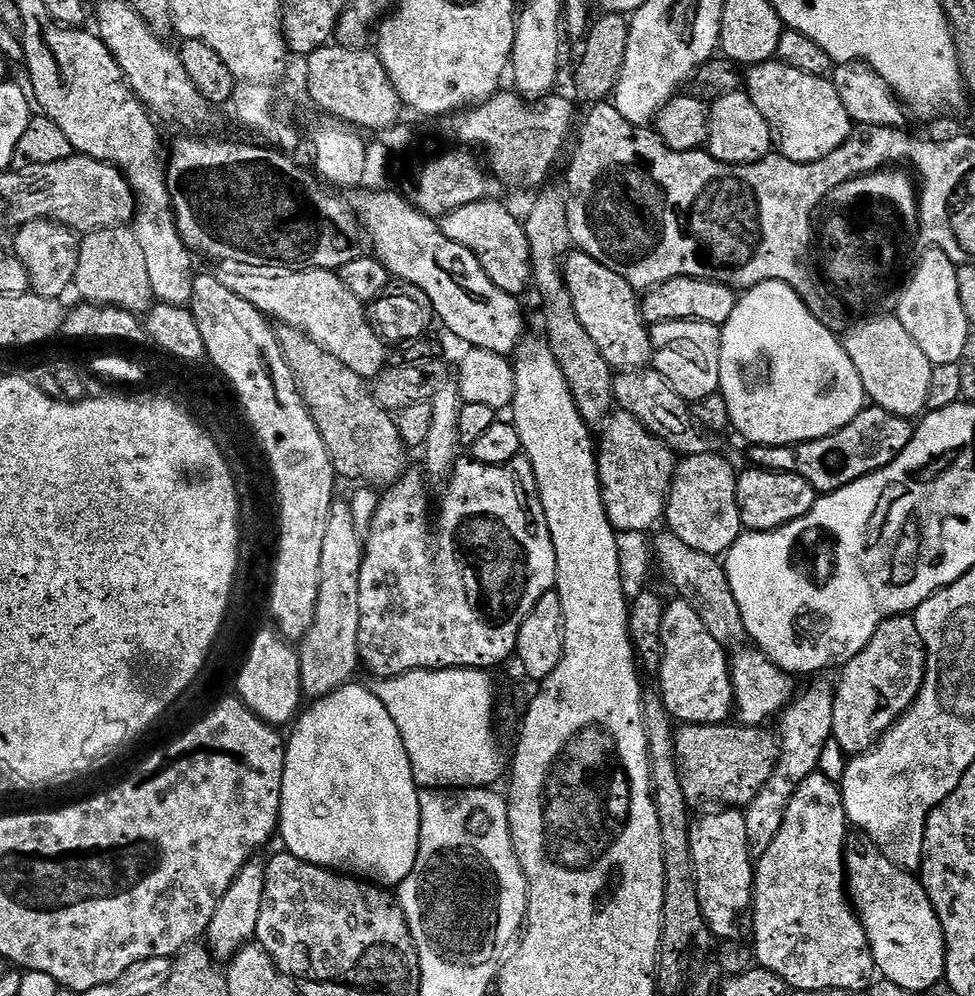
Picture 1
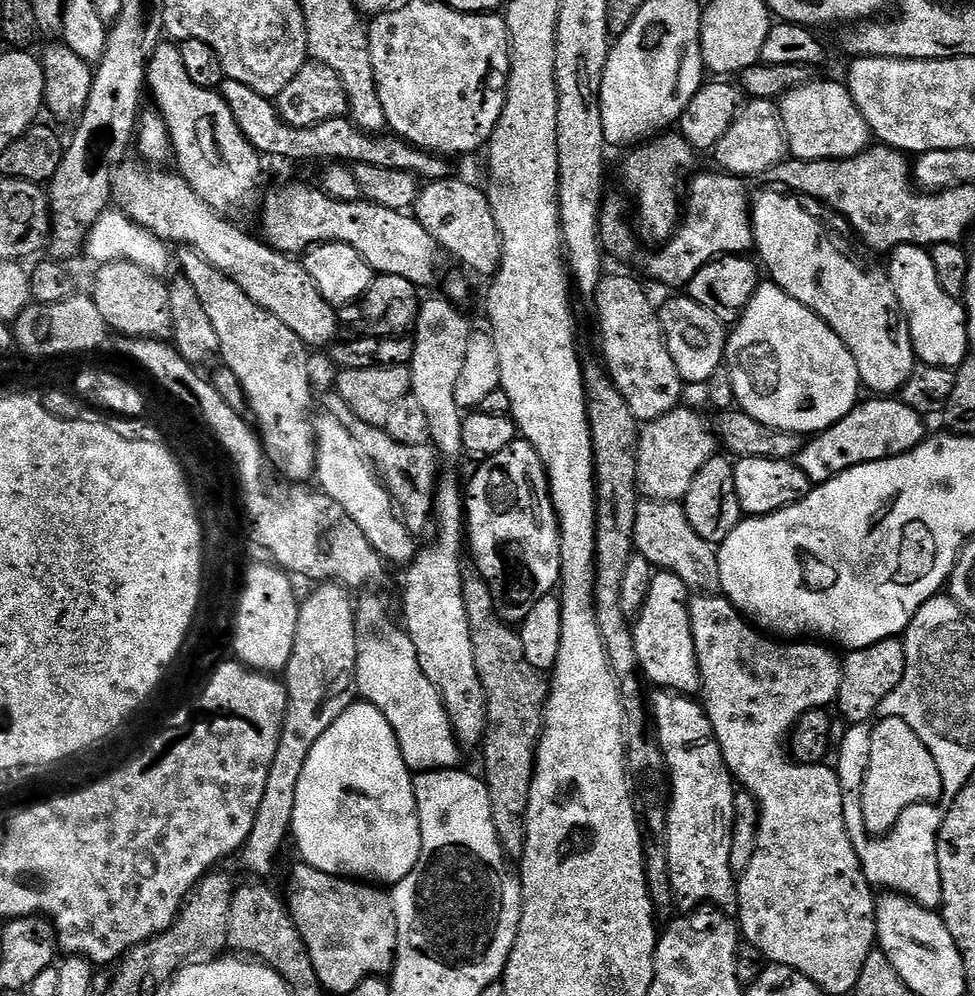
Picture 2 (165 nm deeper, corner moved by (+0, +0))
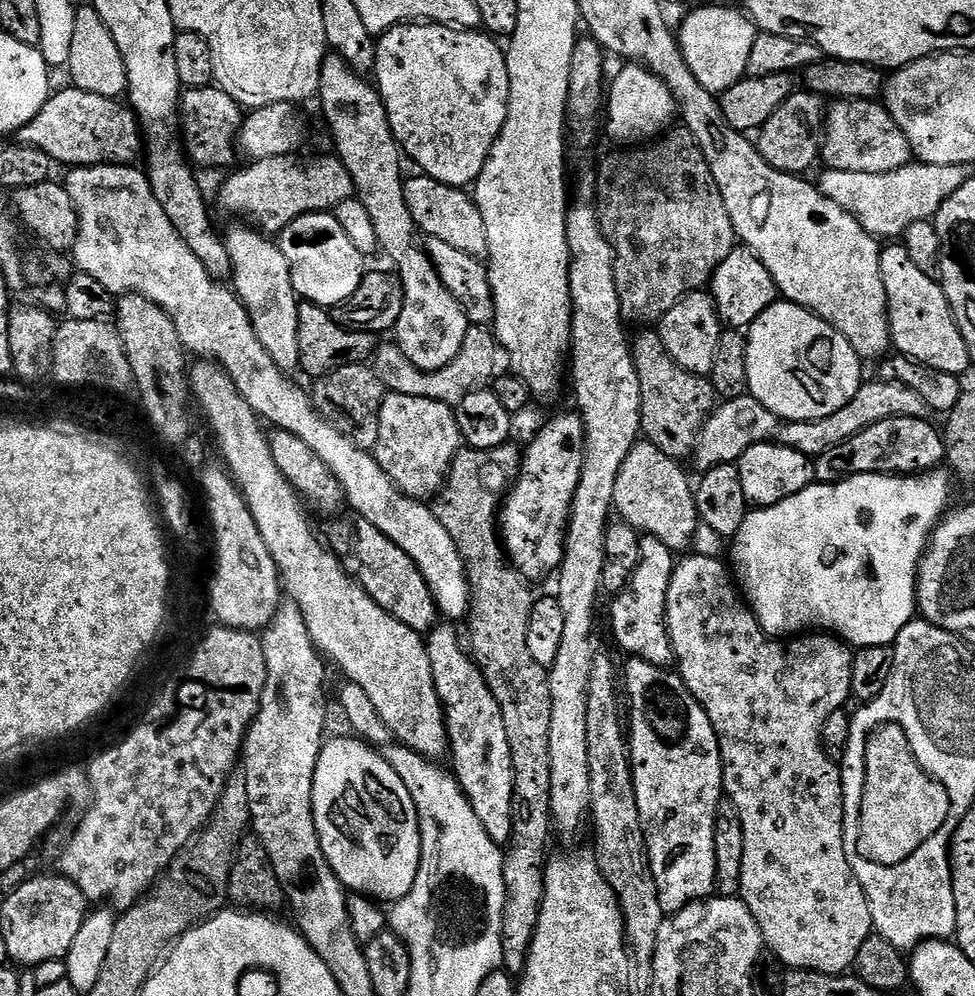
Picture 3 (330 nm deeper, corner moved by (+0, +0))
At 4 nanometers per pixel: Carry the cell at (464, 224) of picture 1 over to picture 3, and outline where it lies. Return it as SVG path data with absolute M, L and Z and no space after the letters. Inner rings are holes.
M416 174L413 180L412 177L405 179L404 197L417 229L425 237L442 238L442 242L462 250L462 254L487 257L486 222L482 222L480 207L465 189L443 184L423 174Z

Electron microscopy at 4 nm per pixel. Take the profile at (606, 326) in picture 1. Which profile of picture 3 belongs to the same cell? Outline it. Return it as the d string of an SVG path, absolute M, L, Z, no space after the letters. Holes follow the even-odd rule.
M659 331L641 332L644 333L630 344L638 382L642 386L640 426L648 442L680 462L684 460L683 456L691 457L695 453L696 439L713 408L717 407L718 397L709 377L696 376L674 362Z

